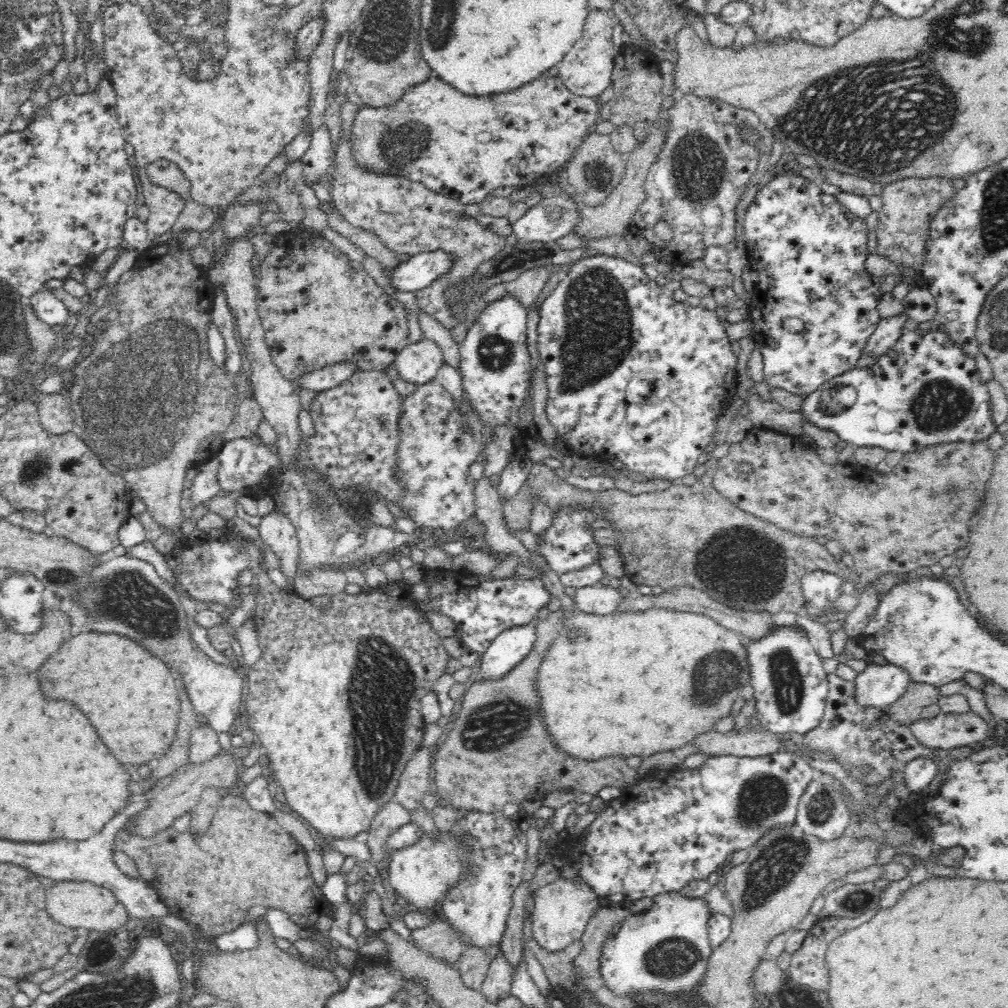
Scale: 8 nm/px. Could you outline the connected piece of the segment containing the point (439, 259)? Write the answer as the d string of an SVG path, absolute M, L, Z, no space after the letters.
M446 250L422 252L411 256L398 269L390 273L392 287L400 292L424 293L433 282L450 275L457 258Z

